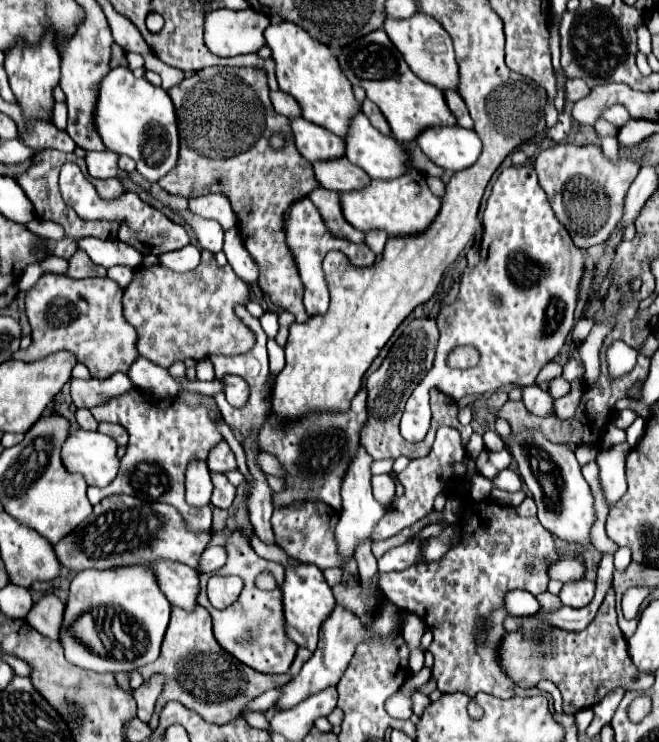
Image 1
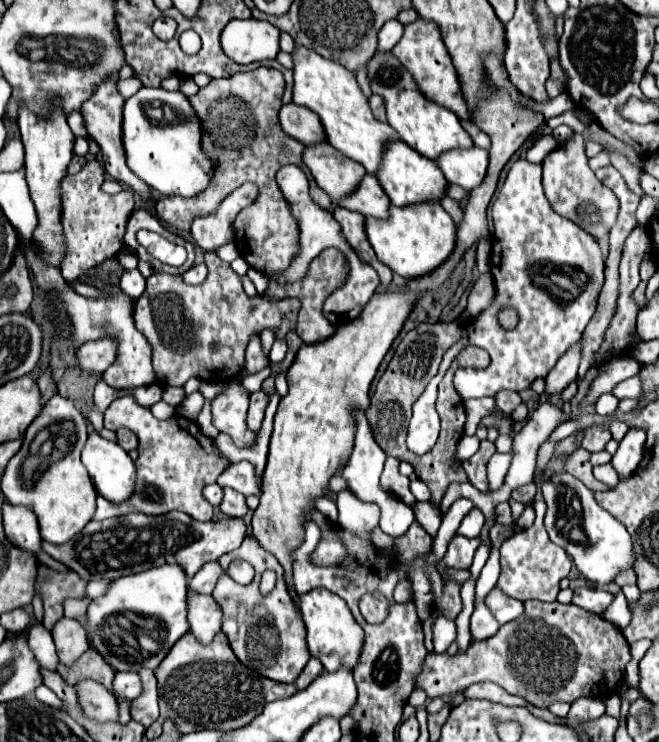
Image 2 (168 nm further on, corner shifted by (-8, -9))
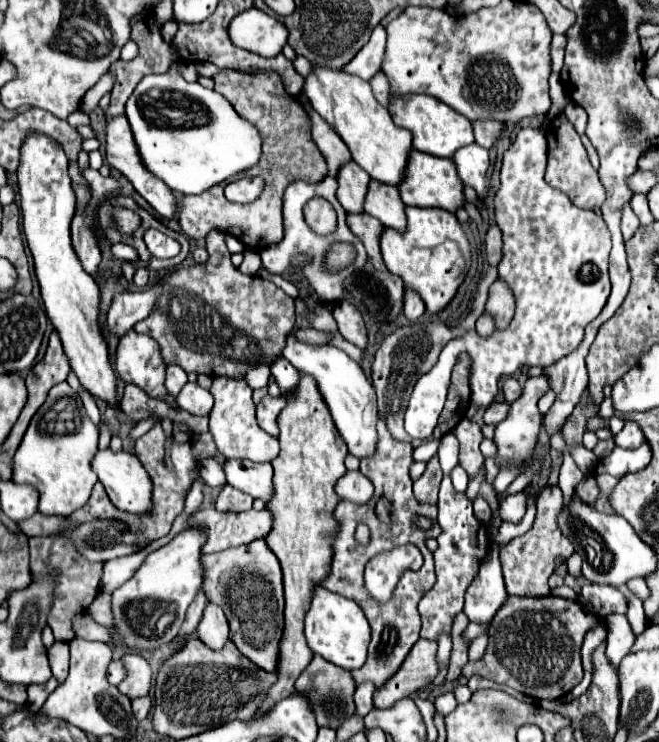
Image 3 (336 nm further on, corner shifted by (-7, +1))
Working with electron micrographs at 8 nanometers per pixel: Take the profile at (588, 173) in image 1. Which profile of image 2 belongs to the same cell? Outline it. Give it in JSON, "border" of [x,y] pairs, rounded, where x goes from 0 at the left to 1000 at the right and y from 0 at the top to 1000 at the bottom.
{"border":[[[871,181],[871,186],[862,194],[847,197],[841,205],[835,205],[822,218],[822,226],[825,226],[825,256],[838,283],[868,296],[874,305],[901,318],[907,326],[920,323],[923,313],[938,296],[941,272],[932,264],[932,259],[920,253],[892,224],[883,183]]]}

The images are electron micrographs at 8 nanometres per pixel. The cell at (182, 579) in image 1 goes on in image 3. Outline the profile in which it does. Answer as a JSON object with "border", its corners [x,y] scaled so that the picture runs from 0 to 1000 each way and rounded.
{"border":[[[314,814],[308,833],[299,844],[299,857],[308,863],[320,876],[338,876],[347,863],[347,841],[335,822],[335,817]]]}

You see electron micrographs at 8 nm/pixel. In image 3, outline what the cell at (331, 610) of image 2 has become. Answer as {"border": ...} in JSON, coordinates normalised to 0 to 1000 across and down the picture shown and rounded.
{"border":[[[481,792],[472,819],[463,830],[463,838],[466,838],[466,868],[478,881],[490,884],[496,892],[517,898],[524,903],[542,903],[554,895],[563,852],[551,822],[536,809],[517,806],[514,801],[499,798],[493,792]]]}

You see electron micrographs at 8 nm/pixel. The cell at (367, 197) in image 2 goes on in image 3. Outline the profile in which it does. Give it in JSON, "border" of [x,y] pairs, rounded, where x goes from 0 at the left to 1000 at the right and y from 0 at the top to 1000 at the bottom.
{"border":[[[563,243],[560,259],[554,267],[554,286],[572,294],[584,307],[596,307],[608,315],[618,307],[615,275],[599,251],[581,251],[578,245]]]}

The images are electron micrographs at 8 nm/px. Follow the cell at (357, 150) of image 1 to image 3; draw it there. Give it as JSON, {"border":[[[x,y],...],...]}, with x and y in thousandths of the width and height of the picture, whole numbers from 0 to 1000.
{"border":[[[627,202],[621,224],[618,224],[618,240],[615,245],[605,251],[608,259],[608,270],[618,278],[636,278],[636,280],[672,280],[684,288],[690,288],[697,280],[703,280],[706,275],[706,261],[703,261],[703,245],[693,235],[690,218],[681,213],[660,213],[660,210],[648,210],[636,202]]]}

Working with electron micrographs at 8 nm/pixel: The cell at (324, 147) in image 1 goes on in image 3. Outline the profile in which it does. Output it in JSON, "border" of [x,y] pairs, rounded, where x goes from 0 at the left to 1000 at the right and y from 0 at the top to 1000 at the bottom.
{"border":[[[530,218],[514,229],[511,237],[514,253],[511,253],[511,270],[530,288],[551,288],[551,272],[560,253],[560,235],[551,232],[539,218]]]}

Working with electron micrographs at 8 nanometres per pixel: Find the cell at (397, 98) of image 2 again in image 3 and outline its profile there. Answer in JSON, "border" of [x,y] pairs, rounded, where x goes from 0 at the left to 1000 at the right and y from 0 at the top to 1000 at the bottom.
{"border":[[[645,127],[605,129],[590,143],[590,151],[593,151],[593,159],[602,170],[627,178],[627,197],[636,205],[645,205],[645,208],[654,208],[663,213],[687,213],[687,208],[697,199],[721,191],[715,162],[709,162],[706,156],[700,156],[697,151],[681,146],[678,140],[660,135],[657,129],[645,129]]]}

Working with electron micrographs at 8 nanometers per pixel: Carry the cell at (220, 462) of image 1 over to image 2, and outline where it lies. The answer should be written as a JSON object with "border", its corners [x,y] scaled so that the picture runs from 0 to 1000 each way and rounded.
{"border":[[[373,620],[358,623],[358,625],[349,625],[349,628],[331,642],[331,652],[334,652],[337,658],[340,658],[340,655],[349,655],[349,658],[367,663],[370,668],[376,668],[376,666],[392,666],[392,663],[395,663],[392,650],[388,650],[385,631],[382,631],[382,625],[376,625]]]}

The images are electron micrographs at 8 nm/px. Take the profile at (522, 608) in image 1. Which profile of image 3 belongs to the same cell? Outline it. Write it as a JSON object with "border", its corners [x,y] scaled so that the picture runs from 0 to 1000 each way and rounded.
{"border":[[[742,712],[745,717],[745,739],[727,765],[727,774],[721,776],[718,787],[709,792],[706,801],[706,830],[712,838],[745,838],[757,817],[763,817],[769,806],[763,774],[760,774],[760,757],[757,757],[757,736],[748,728],[754,722],[751,712]]]}

